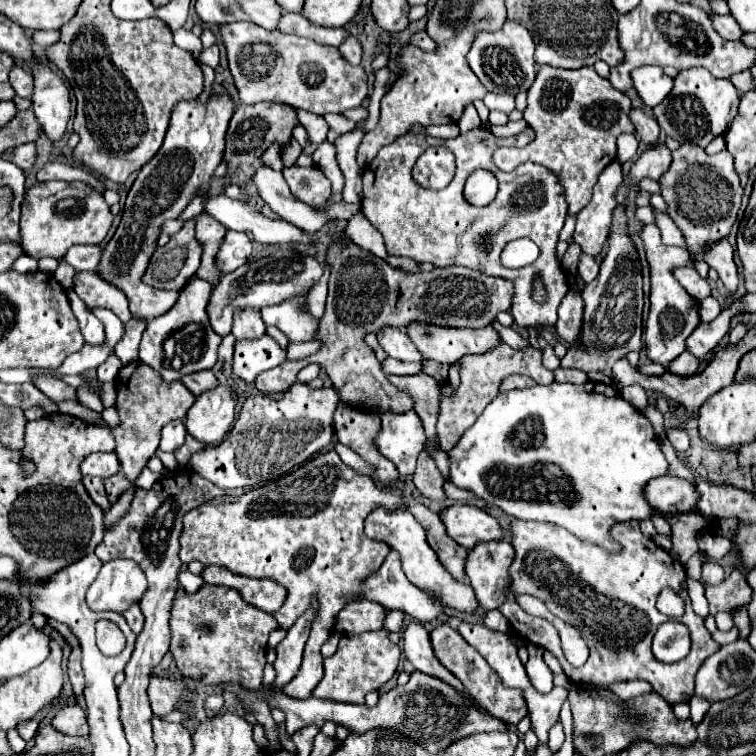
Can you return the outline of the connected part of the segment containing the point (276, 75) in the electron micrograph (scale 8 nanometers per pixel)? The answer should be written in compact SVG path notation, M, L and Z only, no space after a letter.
M248 22L224 24L220 32L242 104L268 100L314 114L340 114L360 106L368 96L368 76L364 68L348 64L334 46L322 46L308 38L282 34L278 30L270 32Z

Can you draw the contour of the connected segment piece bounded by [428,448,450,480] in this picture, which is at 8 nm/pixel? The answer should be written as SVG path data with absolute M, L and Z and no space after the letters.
M432 448L432 452L428 452L428 456L436 462L436 468L440 470L442 478L444 478L444 480L450 480L450 476L448 476L448 456L446 456L446 452L442 452L440 448Z

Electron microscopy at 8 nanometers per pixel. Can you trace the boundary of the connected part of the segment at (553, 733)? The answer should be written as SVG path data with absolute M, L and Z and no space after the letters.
M556 722L552 728L550 728L550 740L548 740L548 746L552 752L558 752L560 746L564 744L564 730L562 730L562 722Z

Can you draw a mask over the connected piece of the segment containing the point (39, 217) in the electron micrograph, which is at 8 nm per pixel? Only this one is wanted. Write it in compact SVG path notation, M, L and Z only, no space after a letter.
M36 182L26 190L24 208L20 216L20 232L22 232L22 248L32 258L56 258L62 260L66 250L74 244L100 244L110 226L112 214L104 196L96 194L84 182Z

